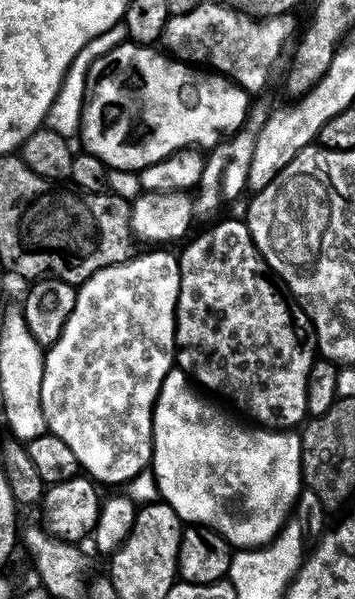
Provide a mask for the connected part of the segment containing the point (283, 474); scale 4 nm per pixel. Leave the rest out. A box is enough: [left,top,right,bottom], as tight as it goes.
[151,369,306,549]

